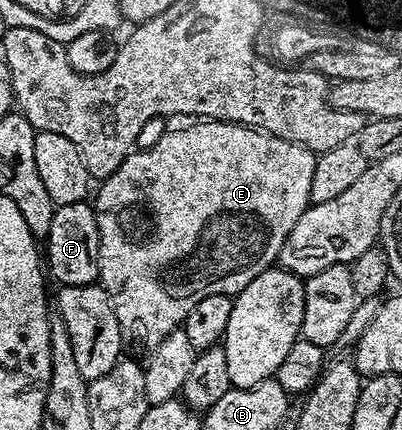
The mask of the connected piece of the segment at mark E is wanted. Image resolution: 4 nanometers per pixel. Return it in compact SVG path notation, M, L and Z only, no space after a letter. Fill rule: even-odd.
M199 119L194 123L187 123L184 129L175 129L164 137L159 137L148 149L136 148L128 153L127 158L113 171L113 175L102 178L99 194L93 200L95 218L97 219L97 231L99 232L99 281L104 291L111 296L111 306L117 315L121 326L128 338L136 337L147 351L155 349L165 335L169 335L174 329L180 328L184 319L201 303L201 299L209 299L209 295L225 295L234 298L257 275L261 275L266 269L272 268L278 262L279 252L289 239L289 231L301 219L301 215L312 204L311 183L315 170L316 154L304 145L298 145L292 141L286 141L280 137L274 137L272 133L264 133L262 129L253 129L250 125L234 125L232 121L213 121Z

